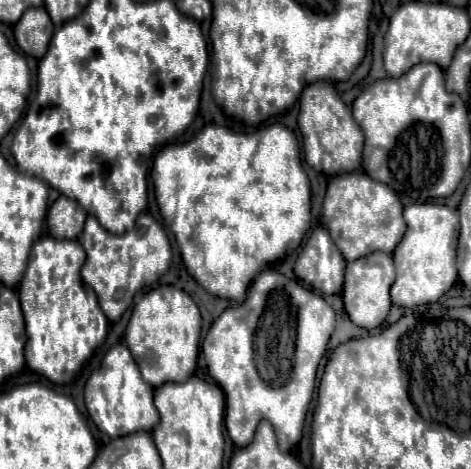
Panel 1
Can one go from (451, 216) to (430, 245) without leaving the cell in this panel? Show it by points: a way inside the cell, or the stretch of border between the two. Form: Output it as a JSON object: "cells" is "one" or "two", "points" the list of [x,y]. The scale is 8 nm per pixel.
{"cells":"one","points":[[436,229]]}

